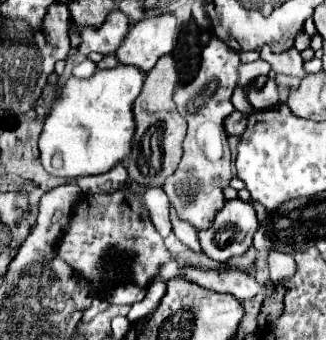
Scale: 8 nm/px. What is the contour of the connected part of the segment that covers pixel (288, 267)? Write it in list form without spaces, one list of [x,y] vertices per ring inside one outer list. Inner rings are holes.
[[[270,251],[270,255],[268,255],[268,269],[270,269],[270,281],[282,283],[284,279],[294,275],[296,263],[294,263],[294,257],[288,255],[288,253]]]

